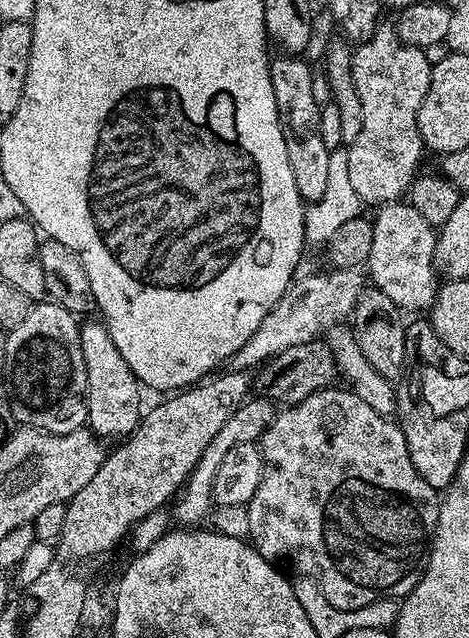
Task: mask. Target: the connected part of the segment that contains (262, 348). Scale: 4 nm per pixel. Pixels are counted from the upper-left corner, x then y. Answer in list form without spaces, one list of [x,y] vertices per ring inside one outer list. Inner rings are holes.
[[[334,267],[330,271],[314,273],[311,277],[299,276],[276,303],[276,307],[264,315],[264,323],[256,327],[248,343],[244,343],[244,347],[240,347],[240,351],[230,357],[229,368],[234,371],[253,370],[253,365],[261,366],[290,347],[321,338],[334,325],[343,324],[354,312],[357,297],[364,288],[364,277],[362,281],[357,268]]]

